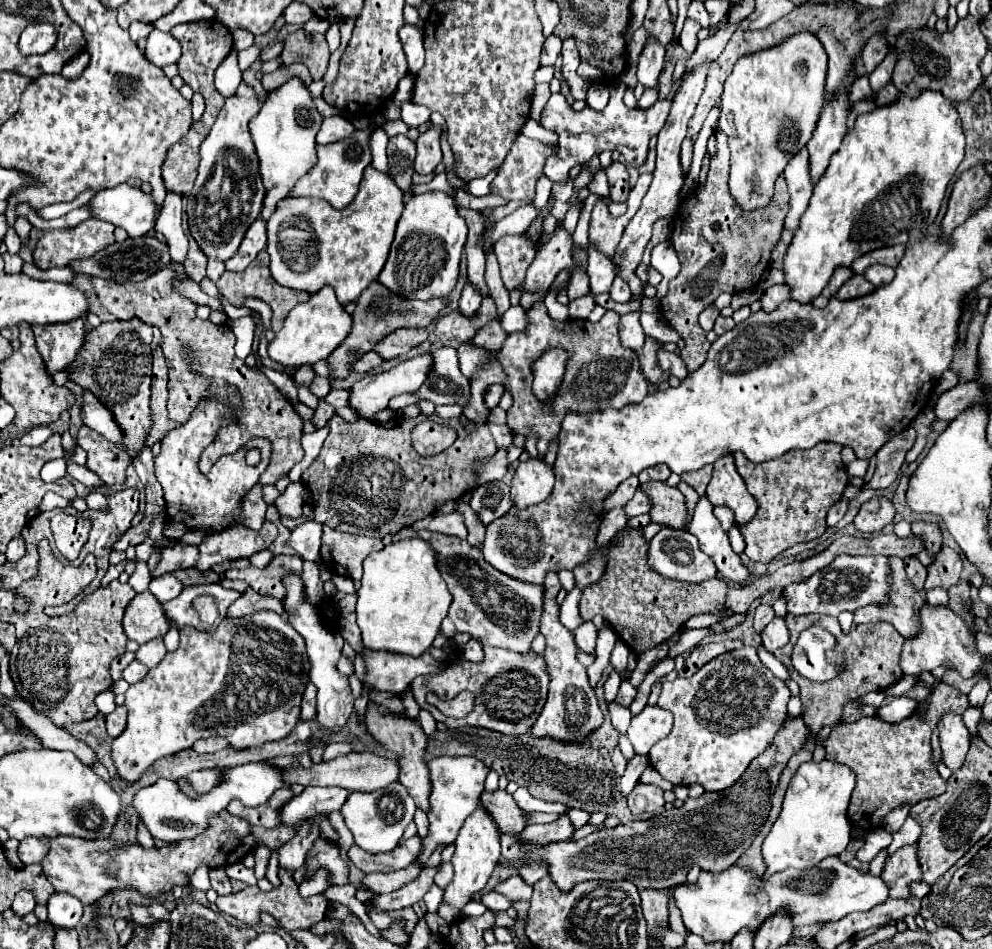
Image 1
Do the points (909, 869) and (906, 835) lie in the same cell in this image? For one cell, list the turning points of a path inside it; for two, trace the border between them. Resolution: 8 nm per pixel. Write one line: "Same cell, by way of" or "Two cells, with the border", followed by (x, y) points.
Two cells, with the border (888, 855), (894, 854), (897, 850), (899, 850), (899, 848), (902, 848), (903, 846), (912, 843), (917, 843)

